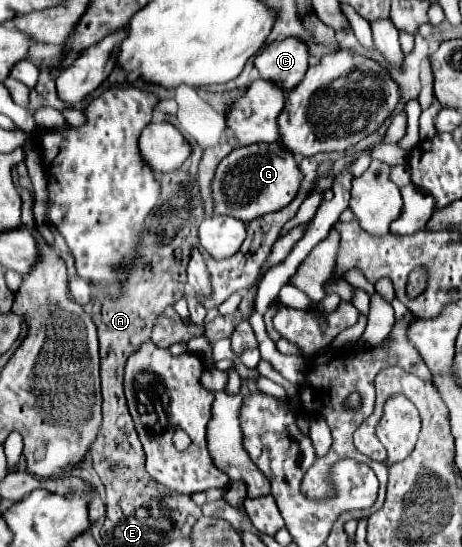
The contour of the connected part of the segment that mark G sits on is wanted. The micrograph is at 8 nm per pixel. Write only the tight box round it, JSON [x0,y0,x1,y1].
[211,142,301,222]

